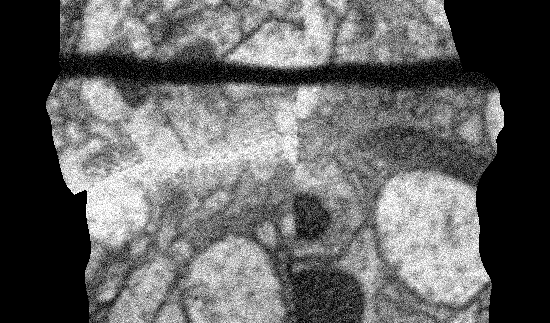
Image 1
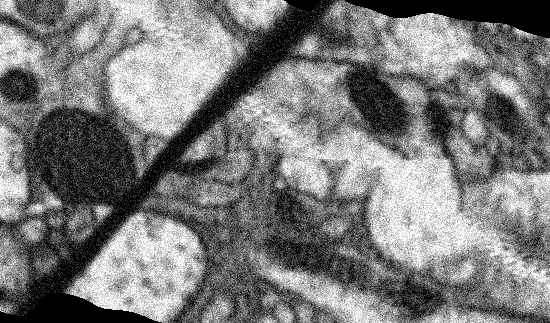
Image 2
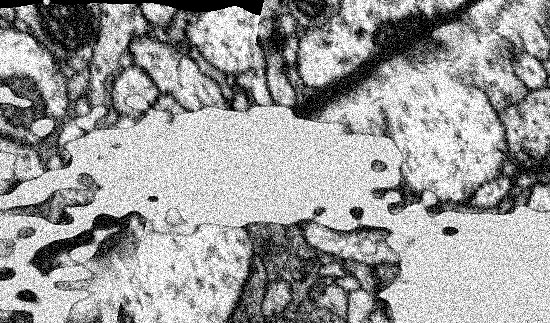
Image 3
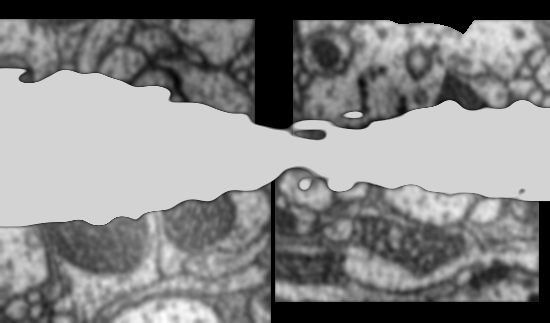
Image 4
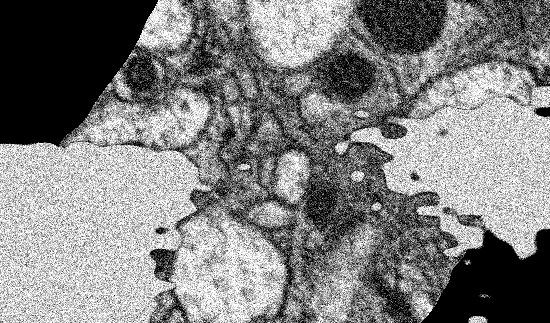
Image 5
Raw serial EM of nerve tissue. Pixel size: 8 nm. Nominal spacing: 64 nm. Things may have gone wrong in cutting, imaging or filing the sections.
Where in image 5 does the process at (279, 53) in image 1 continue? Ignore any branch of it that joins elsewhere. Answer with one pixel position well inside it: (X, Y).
(225, 274)

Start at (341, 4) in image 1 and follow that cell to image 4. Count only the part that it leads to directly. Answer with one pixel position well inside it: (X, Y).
(485, 211)

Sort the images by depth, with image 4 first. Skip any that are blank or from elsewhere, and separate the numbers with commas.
4, 2, 3, 5, 1

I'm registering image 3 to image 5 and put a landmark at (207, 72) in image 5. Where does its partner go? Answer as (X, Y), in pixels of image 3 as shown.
(278, 60)

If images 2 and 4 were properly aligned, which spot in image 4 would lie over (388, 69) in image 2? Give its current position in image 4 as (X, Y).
(468, 70)

